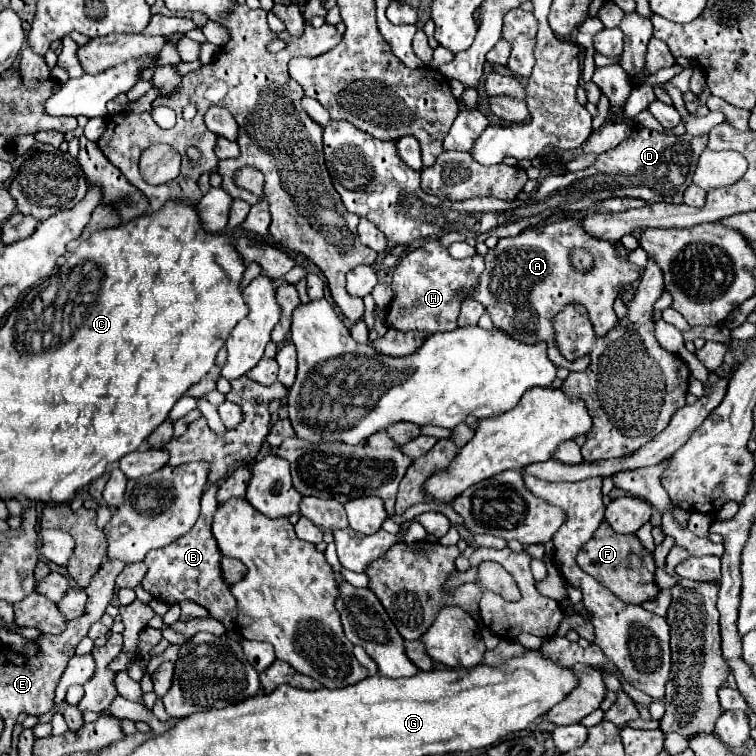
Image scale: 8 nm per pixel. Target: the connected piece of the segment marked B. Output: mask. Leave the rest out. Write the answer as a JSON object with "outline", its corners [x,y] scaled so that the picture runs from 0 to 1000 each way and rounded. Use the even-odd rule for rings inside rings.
{"outline":[[[279,640],[271,653],[266,656],[266,680],[258,696],[242,706],[242,712],[234,712],[231,717],[221,720],[218,725],[200,728],[194,738],[189,741],[194,746],[194,759],[189,765],[192,780],[197,780],[205,791],[216,796],[242,796],[253,794],[266,802],[271,802],[279,815],[298,825],[300,833],[311,831],[311,812],[313,812],[313,796],[306,786],[306,772],[295,770],[295,759],[290,759],[290,722],[284,717],[284,709],[279,706],[279,683],[290,672],[287,667],[287,640]]]}

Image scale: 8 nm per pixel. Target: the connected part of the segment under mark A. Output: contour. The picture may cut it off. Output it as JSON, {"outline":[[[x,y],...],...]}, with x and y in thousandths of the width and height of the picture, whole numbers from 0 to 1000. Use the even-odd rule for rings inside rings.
{"outline":[[[750,288],[724,299],[705,299],[679,315],[660,317],[660,323],[642,339],[642,360],[636,362],[636,373],[626,394],[649,415],[655,434],[665,434],[679,447],[697,455],[721,450],[726,455],[726,474],[734,484],[766,492],[779,484],[779,471],[750,479],[750,474],[739,468],[731,447],[731,421],[745,410],[745,405],[766,402],[776,410],[787,442],[800,444],[819,429],[811,402],[821,378],[837,376],[845,365],[848,354],[819,341],[808,320],[782,315],[771,307],[763,291]],[[758,328],[769,328],[784,339],[784,352],[776,360],[766,360],[755,352]]]}

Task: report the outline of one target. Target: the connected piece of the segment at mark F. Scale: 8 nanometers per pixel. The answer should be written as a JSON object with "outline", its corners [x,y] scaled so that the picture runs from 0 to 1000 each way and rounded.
{"outline":[[[803,690],[792,696],[787,709],[771,722],[771,728],[763,733],[763,746],[782,759],[792,772],[798,772],[803,780],[808,780],[816,791],[821,791],[829,799],[851,799],[872,788],[872,775],[866,772],[866,738],[864,730],[853,728],[848,722],[845,712],[840,706],[813,706]]]}

